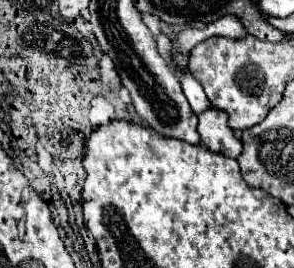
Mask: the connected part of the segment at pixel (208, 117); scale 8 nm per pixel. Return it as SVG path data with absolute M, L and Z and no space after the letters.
M207 106L199 114L199 126L201 142L209 150L219 150L227 158L237 158L241 154L241 140L235 138L235 132L229 126L229 116L223 110L217 110L215 106Z

